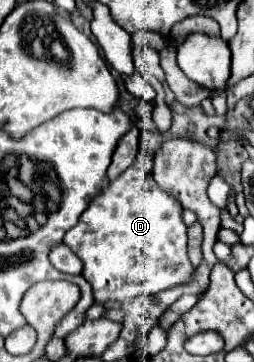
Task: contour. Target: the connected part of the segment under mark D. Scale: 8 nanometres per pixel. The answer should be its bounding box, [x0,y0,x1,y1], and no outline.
[63,166,193,302]

